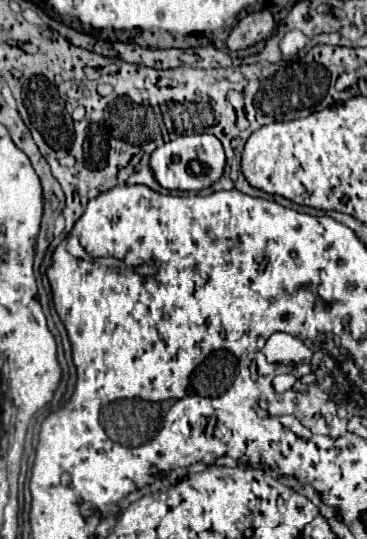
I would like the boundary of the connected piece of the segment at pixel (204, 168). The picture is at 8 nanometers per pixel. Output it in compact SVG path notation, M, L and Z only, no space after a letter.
M210 133L182 135L174 141L164 143L162 147L158 147L150 157L150 165L162 187L180 189L180 191L200 191L200 189L208 189L222 177L224 165L226 165L226 155L224 155L224 149L222 149L222 143L218 141L218 137L214 137Z

